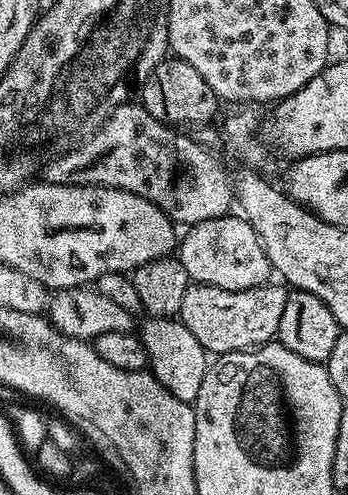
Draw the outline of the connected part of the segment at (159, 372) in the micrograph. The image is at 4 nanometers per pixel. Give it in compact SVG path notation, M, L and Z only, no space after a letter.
M151 316L145 320L141 329L138 329L138 334L147 351L150 373L166 391L174 394L183 403L195 402L201 389L202 377L207 371L208 353L179 318Z

